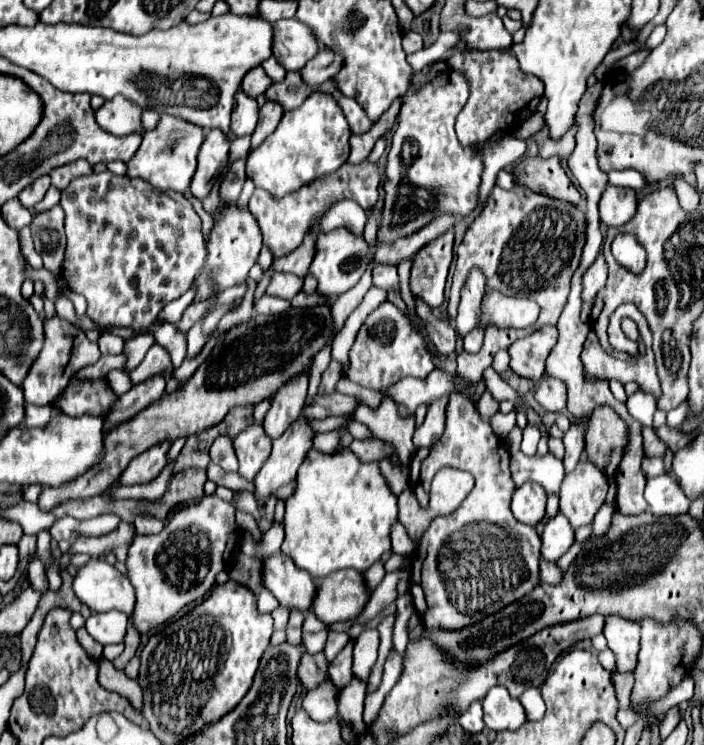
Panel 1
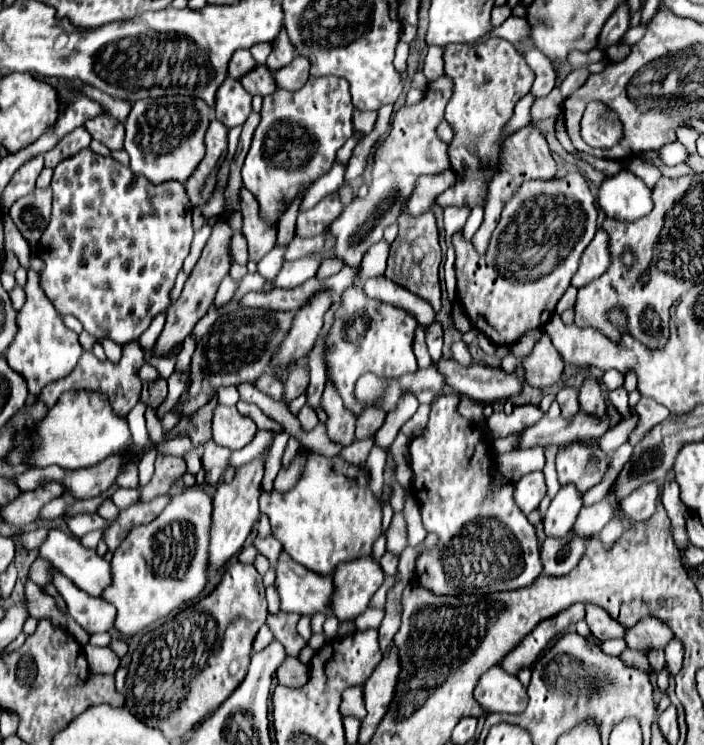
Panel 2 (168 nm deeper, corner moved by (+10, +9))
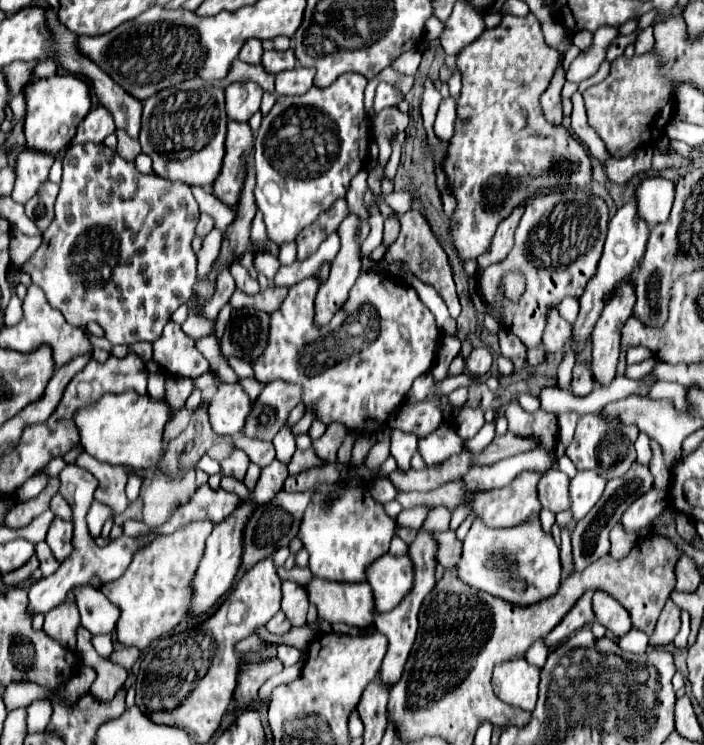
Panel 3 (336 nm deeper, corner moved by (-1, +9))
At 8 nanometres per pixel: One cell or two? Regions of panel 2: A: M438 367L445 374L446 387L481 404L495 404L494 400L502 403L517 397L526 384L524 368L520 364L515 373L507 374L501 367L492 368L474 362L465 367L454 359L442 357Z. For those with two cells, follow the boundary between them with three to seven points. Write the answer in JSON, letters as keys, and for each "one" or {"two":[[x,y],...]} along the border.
{"A":"one"}

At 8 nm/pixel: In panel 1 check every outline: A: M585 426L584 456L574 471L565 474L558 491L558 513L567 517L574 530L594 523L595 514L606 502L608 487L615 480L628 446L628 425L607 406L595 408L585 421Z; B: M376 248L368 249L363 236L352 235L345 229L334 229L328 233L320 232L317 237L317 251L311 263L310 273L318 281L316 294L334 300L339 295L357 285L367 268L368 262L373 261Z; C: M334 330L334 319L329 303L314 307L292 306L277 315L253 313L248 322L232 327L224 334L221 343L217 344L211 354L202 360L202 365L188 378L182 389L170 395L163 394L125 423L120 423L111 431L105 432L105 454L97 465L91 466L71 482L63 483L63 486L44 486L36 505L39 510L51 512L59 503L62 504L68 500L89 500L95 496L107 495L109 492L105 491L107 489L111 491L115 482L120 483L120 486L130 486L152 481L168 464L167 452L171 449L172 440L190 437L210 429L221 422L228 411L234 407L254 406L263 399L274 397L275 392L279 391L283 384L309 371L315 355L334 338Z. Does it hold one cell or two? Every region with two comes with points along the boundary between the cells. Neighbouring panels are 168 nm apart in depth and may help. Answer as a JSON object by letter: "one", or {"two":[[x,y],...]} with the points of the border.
{"A":{"two":[[584,455],[590,462],[593,462],[602,470],[610,483]]},"B":"one","C":{"two":[[170,441],[159,442],[135,456],[119,475],[118,481]]}}

